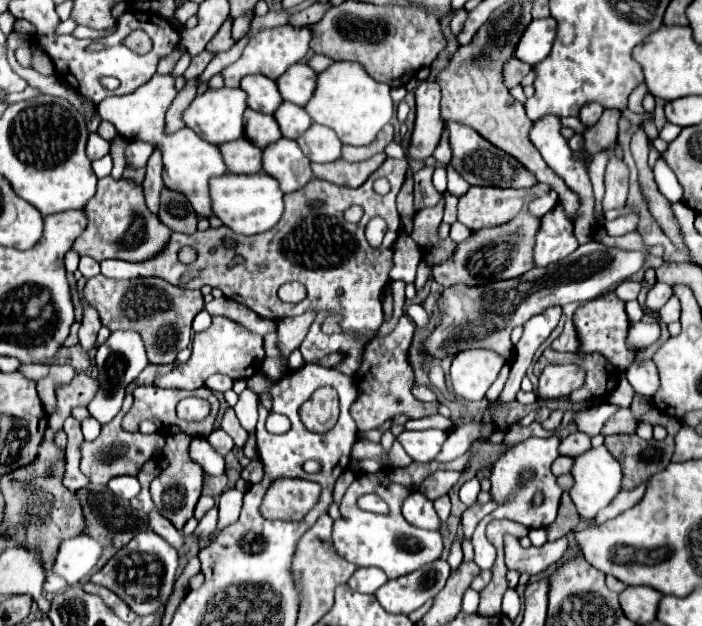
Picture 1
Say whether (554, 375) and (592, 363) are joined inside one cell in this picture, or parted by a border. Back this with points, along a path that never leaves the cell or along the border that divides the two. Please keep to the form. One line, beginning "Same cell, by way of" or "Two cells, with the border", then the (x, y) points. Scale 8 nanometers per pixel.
Two cells, with the border (539, 374), (543, 369), (551, 365), (576, 365), (583, 368), (585, 372), (584, 385), (575, 392), (572, 392), (569, 397)

